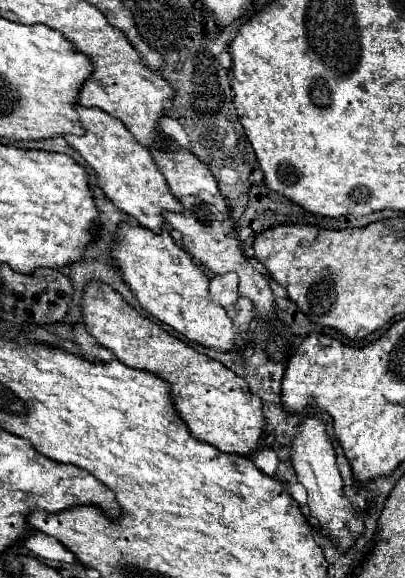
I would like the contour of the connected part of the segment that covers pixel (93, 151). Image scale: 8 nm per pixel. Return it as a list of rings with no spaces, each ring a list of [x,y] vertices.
[[[76,104],[80,126],[84,128],[82,136],[66,134],[66,142],[80,152],[80,156],[90,164],[96,172],[98,188],[104,192],[104,196],[122,212],[136,218],[142,226],[152,228],[152,232],[160,232],[164,220],[162,210],[174,210],[180,212],[178,200],[170,194],[170,188],[156,168],[150,152],[146,146],[138,144],[134,136],[124,128],[124,124],[110,114],[104,114],[100,108],[86,108]]]

